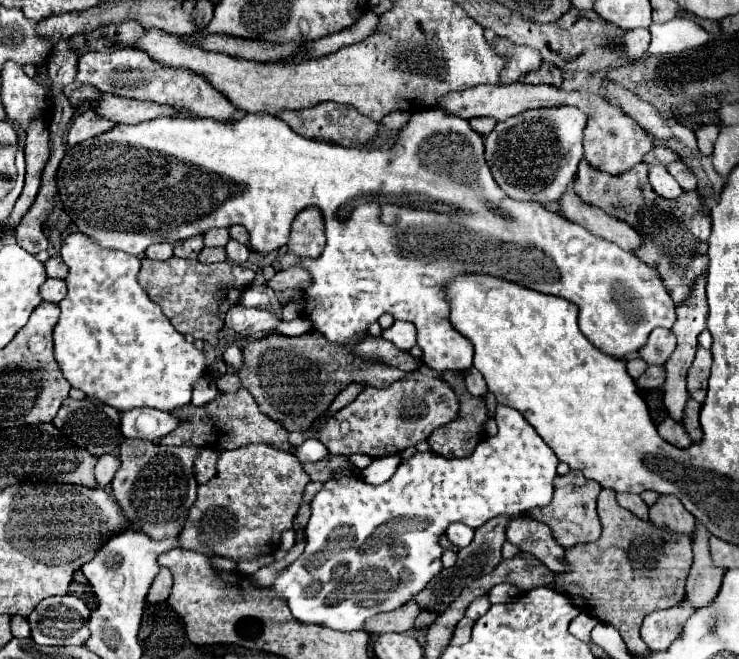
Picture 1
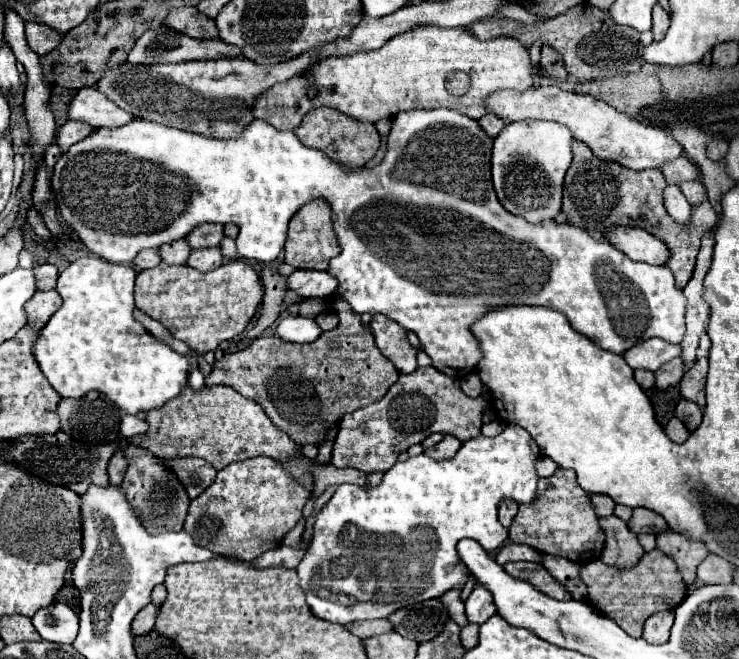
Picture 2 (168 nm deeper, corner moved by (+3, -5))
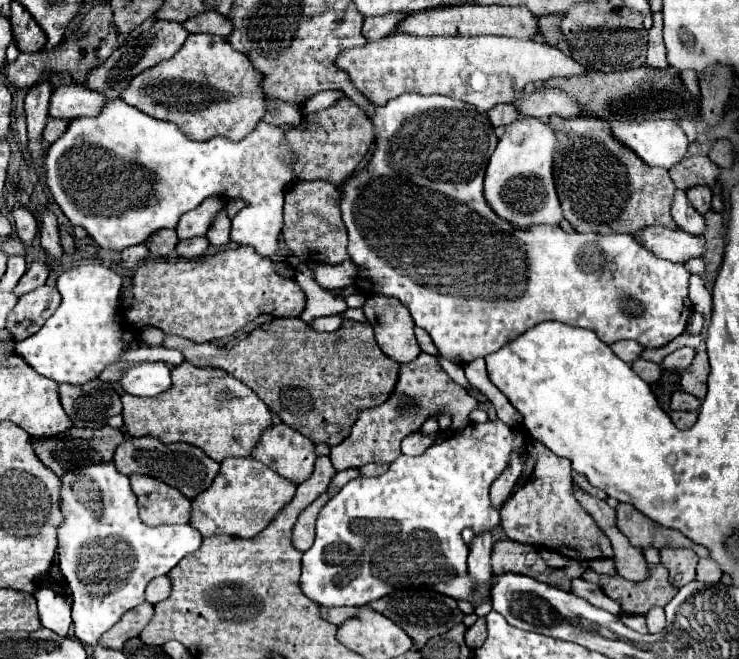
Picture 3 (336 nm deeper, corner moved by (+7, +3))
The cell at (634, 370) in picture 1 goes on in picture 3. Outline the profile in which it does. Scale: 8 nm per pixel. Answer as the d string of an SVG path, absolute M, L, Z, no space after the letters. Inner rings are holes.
M635 360L633 364L631 364L631 368L637 372L637 376L639 378L643 378L647 384L653 384L653 382L657 382L659 380L659 376L661 376L661 368L659 368L659 364L655 364L655 362L649 362L649 360Z

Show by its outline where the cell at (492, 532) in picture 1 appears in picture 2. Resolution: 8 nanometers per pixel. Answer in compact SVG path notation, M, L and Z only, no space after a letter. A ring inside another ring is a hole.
M503 500L503 502L501 502L501 508L499 508L499 522L501 522L505 528L511 526L511 520L515 518L517 508L519 508L519 504L513 504L513 500Z

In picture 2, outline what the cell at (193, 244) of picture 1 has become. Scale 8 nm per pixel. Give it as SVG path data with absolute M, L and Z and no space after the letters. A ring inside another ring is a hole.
M177 240L177 242L171 242L171 244L163 244L159 248L159 254L161 254L161 260L165 264L185 264L187 258L189 258L189 244L185 240Z

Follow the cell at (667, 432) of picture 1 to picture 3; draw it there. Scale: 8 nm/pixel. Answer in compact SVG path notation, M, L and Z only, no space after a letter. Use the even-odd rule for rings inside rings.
M671 412L671 422L679 428L679 430L685 430L685 428L691 428L691 424L697 420L697 412Z

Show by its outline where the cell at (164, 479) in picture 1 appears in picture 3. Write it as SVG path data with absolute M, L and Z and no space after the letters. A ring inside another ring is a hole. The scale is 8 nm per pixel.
M131 474L131 488L139 500L139 516L147 526L185 524L191 500L177 488L143 474Z

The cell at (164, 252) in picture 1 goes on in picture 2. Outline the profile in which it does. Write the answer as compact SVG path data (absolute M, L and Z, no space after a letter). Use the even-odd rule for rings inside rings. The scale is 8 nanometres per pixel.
M153 248L153 250L141 250L135 260L133 260L133 268L139 272L139 270L147 270L147 268L153 268L161 264L161 256L159 256L159 250Z

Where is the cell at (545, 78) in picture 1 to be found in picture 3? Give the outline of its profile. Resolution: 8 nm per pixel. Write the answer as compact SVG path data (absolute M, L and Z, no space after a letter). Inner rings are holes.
M549 14L549 16L541 16L537 20L539 20L539 32L545 38L545 44L559 48L563 54L569 54L569 46L567 46L565 38L561 36L561 30L559 30L561 16L559 14Z

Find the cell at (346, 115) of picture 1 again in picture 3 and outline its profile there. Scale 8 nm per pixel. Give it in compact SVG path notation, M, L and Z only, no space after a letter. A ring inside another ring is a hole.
M341 98L325 110L305 114L303 122L295 128L289 128L285 138L291 152L297 156L297 178L327 180L335 186L341 186L355 172L357 164L365 158L369 146L373 144L375 126L351 98Z

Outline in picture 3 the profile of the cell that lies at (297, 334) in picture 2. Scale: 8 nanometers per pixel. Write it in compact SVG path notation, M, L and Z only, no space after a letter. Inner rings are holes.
M335 314L335 316L323 316L323 318L315 318L309 322L309 326L317 332L333 332L341 326L341 316Z

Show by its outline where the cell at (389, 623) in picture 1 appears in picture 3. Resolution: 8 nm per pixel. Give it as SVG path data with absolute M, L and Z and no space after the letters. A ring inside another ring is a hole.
M325 606L321 608L321 616L335 626L341 626L349 618L355 618L357 614L359 614L359 608L325 608Z

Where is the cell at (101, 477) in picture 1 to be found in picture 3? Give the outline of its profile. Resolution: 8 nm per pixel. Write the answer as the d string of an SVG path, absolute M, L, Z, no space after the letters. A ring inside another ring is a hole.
M127 438L123 444L117 446L115 450L115 458L113 458L115 468L121 474L147 474L147 476L155 476L163 482L167 482L169 486L177 488L179 492L183 492L187 498L197 496L199 492L203 492L205 488L209 488L209 484L213 482L213 478L219 472L219 464L213 462L201 448L191 446L191 444L163 444L155 438Z

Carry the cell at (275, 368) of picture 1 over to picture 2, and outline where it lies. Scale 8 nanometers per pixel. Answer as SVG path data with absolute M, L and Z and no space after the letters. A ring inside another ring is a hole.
M343 300L337 302L339 326L335 330L323 332L311 344L285 342L273 336L273 332L263 334L247 348L215 360L205 384L225 384L253 398L263 406L271 422L287 432L297 446L323 444L333 424L339 424L345 414L381 400L399 378L397 368L375 346L371 330L363 326L349 304Z

